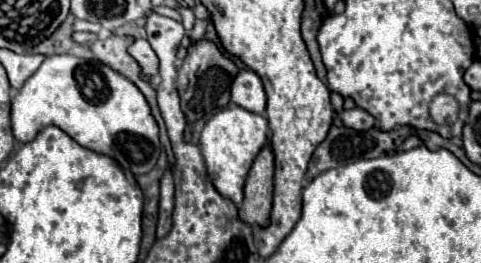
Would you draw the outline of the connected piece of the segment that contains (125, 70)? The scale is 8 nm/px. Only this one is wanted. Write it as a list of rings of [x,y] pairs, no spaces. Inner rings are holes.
[[[113,34],[113,36],[107,36],[107,38],[97,38],[97,40],[93,40],[93,42],[89,44],[89,50],[93,52],[93,56],[95,56],[99,62],[111,66],[113,70],[117,70],[119,74],[123,74],[125,78],[129,78],[129,80],[145,94],[145,98],[147,98],[147,102],[149,102],[149,106],[151,106],[151,112],[153,112],[153,116],[155,116],[155,120],[157,120],[157,124],[159,124],[161,144],[163,144],[165,150],[167,150],[167,158],[169,158],[169,166],[171,166],[171,164],[175,162],[175,158],[173,158],[173,154],[171,154],[171,144],[169,144],[169,138],[167,138],[165,122],[163,122],[163,118],[161,118],[161,114],[159,114],[159,108],[157,108],[155,88],[151,86],[149,76],[145,76],[145,74],[141,72],[141,68],[139,68],[137,62],[133,60],[133,56],[127,52],[127,48],[129,48],[133,42],[135,42],[133,36],[117,36],[117,34]]]

